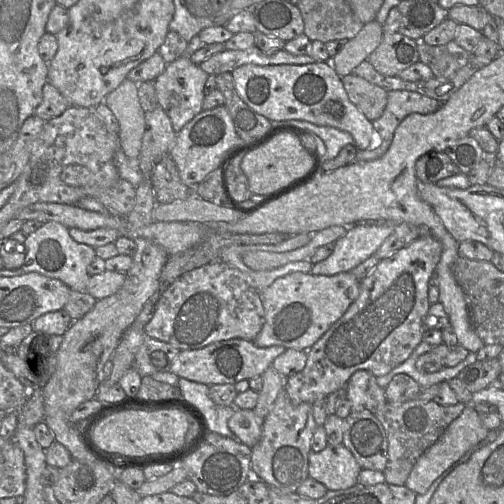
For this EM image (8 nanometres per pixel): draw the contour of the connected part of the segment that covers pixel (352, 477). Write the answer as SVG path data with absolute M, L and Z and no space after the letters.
M343 444L327 446L320 452L309 454L309 477L322 483L328 490L344 490L358 484L361 469L353 454Z

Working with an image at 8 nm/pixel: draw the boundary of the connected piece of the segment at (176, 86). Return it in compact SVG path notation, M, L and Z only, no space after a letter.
M198 36L193 37L187 43L185 53L178 59L167 64L164 72L154 80L158 106L167 113L176 133L203 110L205 83L208 74L199 65L194 64L190 60L190 56L205 45L208 44L202 42Z

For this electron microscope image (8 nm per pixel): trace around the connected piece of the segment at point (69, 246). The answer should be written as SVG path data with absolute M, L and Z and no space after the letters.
M48 221L35 232L26 236L25 262L20 270L24 273L37 272L65 283L71 290L87 292L89 274L87 268L94 260L95 248L78 243L69 234L69 228L55 221Z

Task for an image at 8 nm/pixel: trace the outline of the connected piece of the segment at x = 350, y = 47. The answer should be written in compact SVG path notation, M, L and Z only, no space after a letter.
M377 20L363 25L359 33L349 39L342 50L330 59L336 73L342 78L354 69L378 47L383 37L383 25Z

